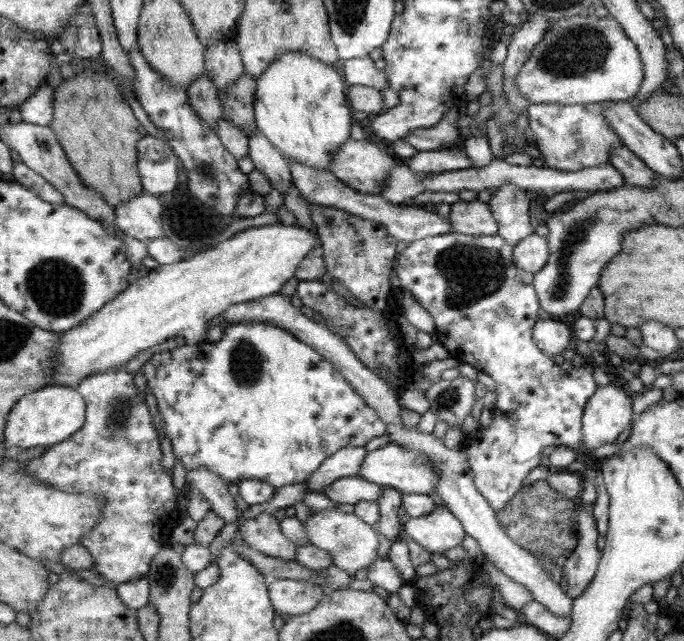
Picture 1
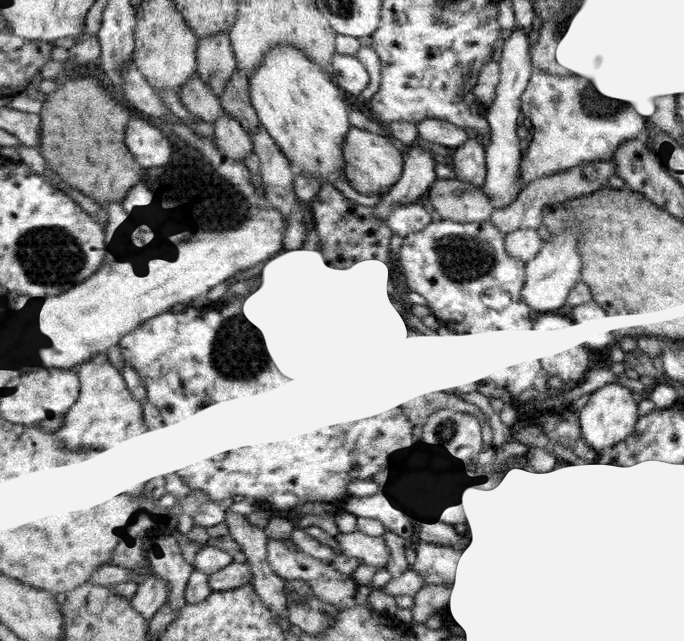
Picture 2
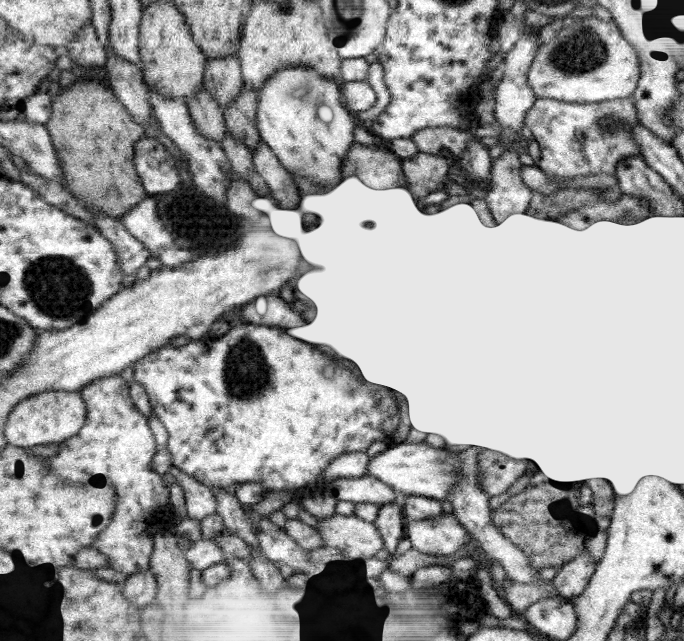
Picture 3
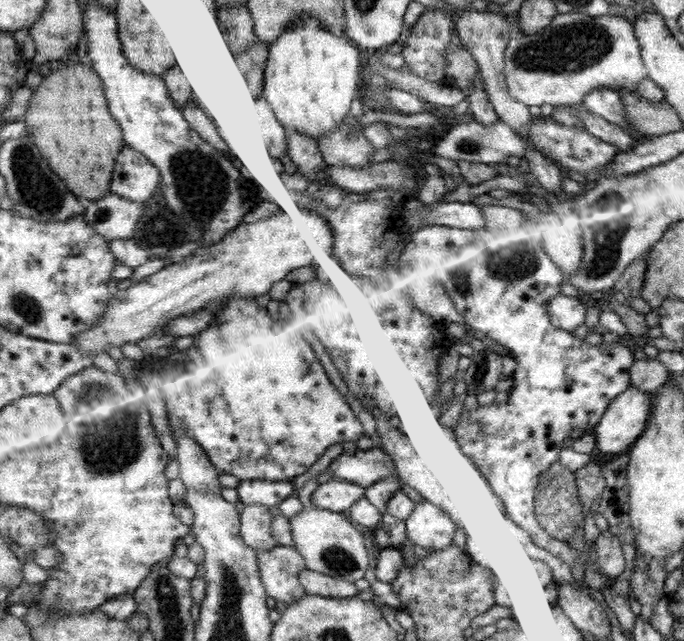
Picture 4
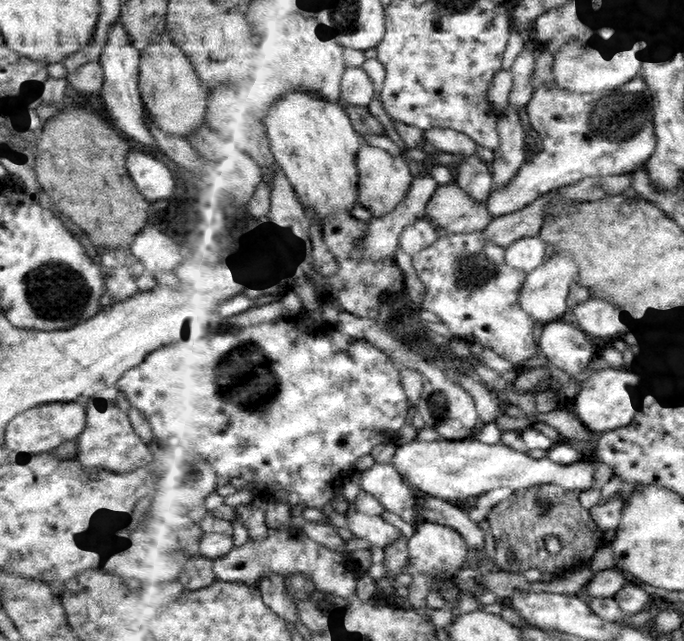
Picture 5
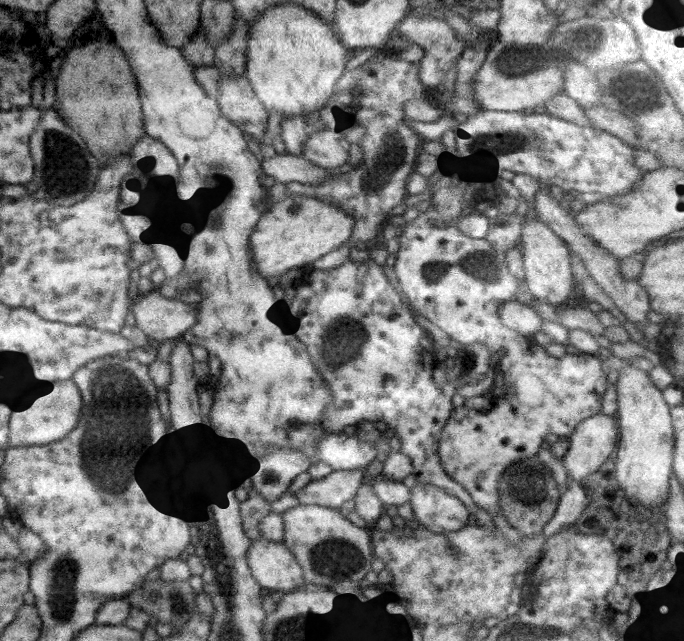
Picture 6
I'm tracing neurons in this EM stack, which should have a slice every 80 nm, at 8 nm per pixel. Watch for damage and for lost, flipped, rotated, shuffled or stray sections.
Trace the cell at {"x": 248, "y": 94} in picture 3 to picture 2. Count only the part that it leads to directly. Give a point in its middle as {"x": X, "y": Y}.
{"x": 237, "y": 98}

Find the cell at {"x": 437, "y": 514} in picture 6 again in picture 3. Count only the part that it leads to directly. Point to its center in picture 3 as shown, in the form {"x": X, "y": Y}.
{"x": 440, "y": 537}

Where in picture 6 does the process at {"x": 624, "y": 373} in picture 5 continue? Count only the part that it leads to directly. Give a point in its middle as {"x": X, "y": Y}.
{"x": 591, "y": 443}

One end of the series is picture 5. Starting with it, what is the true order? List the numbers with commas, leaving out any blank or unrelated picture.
5, 2, 3, 1, 4, 6

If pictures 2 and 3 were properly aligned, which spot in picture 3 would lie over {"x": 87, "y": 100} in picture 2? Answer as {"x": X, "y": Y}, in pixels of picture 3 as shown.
{"x": 91, "y": 115}

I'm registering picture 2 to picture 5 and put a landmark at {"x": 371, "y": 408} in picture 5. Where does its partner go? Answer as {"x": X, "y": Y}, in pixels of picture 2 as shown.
{"x": 377, "y": 441}

